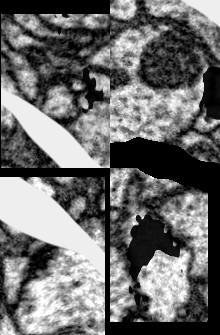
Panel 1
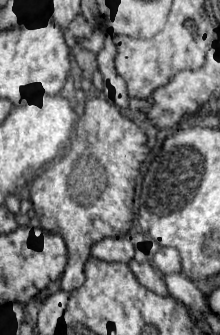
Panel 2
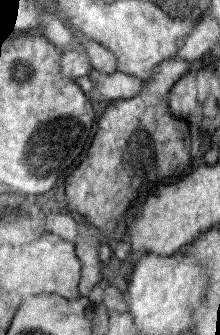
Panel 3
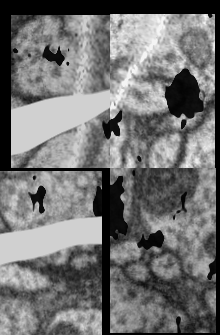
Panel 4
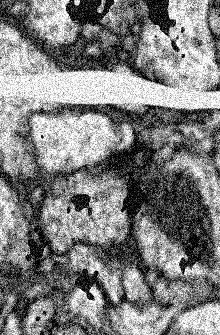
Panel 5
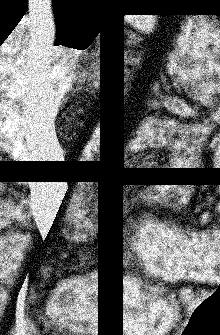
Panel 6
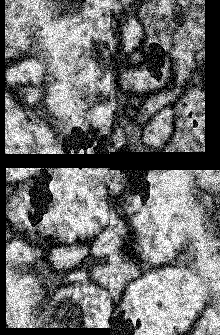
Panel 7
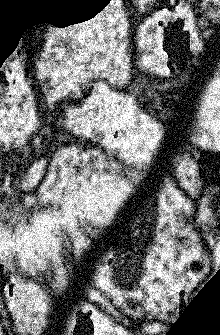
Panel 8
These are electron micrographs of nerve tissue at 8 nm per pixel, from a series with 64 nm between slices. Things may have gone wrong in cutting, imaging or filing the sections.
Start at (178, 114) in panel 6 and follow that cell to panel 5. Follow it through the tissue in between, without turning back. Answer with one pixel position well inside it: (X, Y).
(135, 288)

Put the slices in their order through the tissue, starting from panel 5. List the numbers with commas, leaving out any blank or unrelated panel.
5, 8, 1, 7, 4, 3, 2, 6

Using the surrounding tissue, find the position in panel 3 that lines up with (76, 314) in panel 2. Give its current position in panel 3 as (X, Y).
(177, 31)

